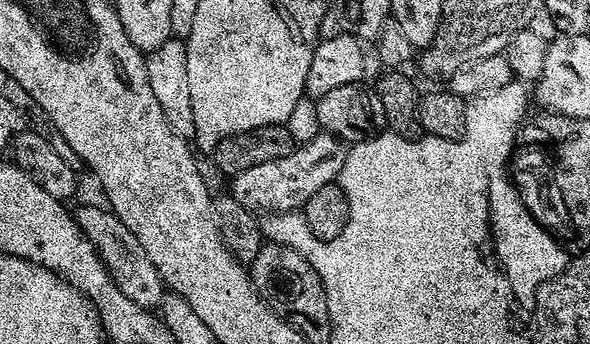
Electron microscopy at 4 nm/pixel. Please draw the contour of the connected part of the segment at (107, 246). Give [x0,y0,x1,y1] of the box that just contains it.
[73,205,165,309]

